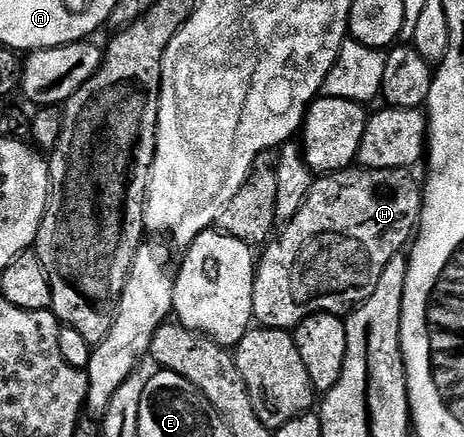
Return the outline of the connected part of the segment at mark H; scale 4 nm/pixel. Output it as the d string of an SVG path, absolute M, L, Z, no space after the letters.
M350 167L314 180L303 207L299 207L296 215L284 222L282 229L285 230L282 233L280 230L264 246L265 254L262 257L260 254L256 262L257 277L253 281L256 324L267 329L293 331L312 313L341 315L350 307L362 305L375 287L379 287L379 275L383 275L387 263L391 263L391 259L395 259L395 255L410 244L418 228L423 189L411 174L404 169Z

